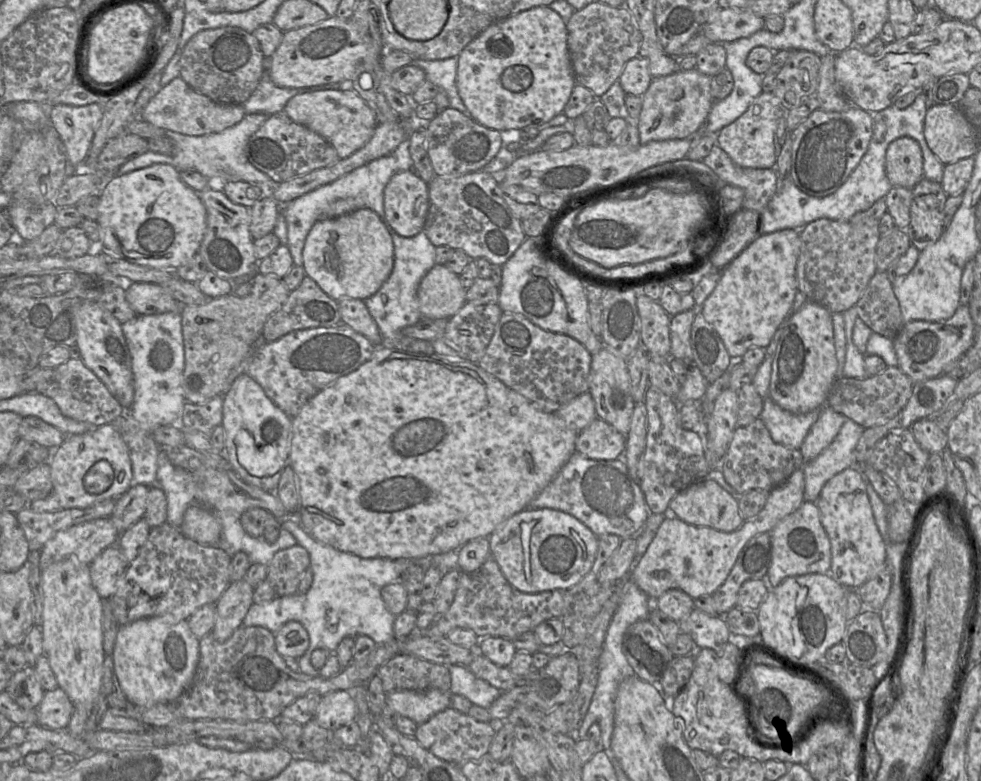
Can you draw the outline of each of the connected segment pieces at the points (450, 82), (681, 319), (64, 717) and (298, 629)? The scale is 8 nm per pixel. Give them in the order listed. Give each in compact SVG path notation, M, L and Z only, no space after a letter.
M457 57L440 60L414 59L410 65L421 68L425 73L427 81L446 92L450 108L458 110L465 116L470 116L457 90Z
M690 309L670 318L670 357L682 360L688 366L695 366L691 348L691 327L696 310Z
M61 688L45 691L40 704L35 708L37 725L49 729L65 729L75 705Z
M298 621L286 622L275 633L275 646L282 656L300 658L309 647L309 634Z

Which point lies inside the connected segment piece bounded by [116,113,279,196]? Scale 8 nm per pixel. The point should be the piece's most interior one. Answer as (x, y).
(221, 156)

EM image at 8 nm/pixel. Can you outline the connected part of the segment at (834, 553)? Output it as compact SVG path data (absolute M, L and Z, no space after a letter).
M847 468L822 488L816 505L831 544L829 574L846 589L856 589L886 566L886 545L875 523L863 475Z

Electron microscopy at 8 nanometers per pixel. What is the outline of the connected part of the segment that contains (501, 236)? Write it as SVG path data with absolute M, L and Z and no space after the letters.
M475 171L461 176L435 176L428 183L429 209L423 232L435 246L448 246L463 250L472 259L485 258L492 265L502 266L525 241L521 220L511 212L501 197L495 177L484 171Z

